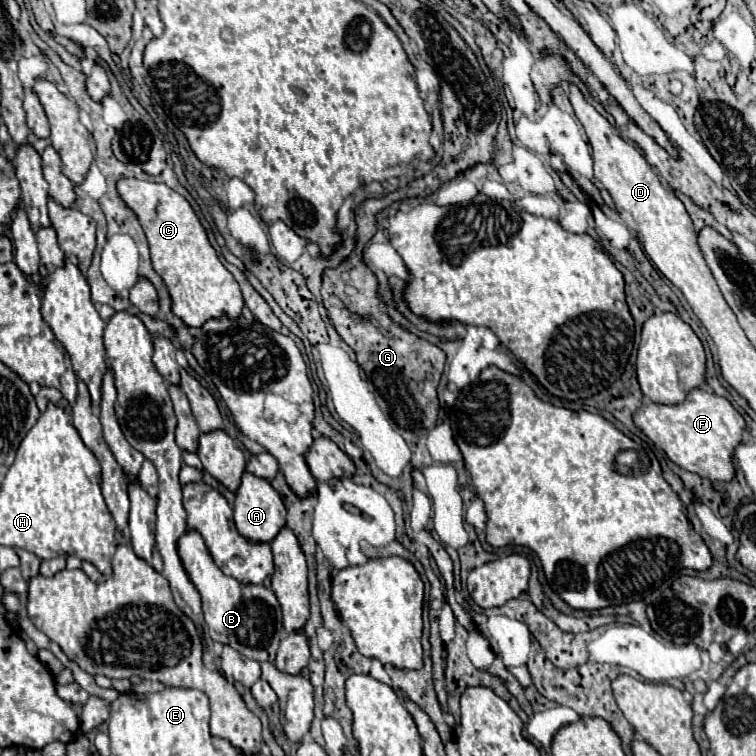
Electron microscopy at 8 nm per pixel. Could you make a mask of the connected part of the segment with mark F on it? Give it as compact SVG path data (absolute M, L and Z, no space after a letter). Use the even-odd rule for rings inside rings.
M700 387L688 391L686 399L678 405L660 405L644 401L640 409L632 415L634 425L682 469L698 473L710 481L730 481L734 479L732 451L742 441L742 431L746 429L744 417L730 405L728 399L708 393Z

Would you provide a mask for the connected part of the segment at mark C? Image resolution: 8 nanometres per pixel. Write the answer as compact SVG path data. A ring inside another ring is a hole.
M132 177L120 179L116 183L116 191L126 207L134 211L138 223L144 229L152 267L162 277L170 293L172 313L188 327L200 327L204 321L220 317L222 313L232 315L234 319L240 317L244 307L240 287L220 263L190 203L164 183L140 181Z

